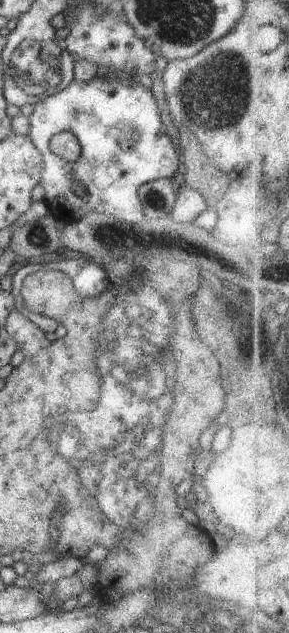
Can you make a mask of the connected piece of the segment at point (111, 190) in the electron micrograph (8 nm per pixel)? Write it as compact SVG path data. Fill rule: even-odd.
M93 76L88 82L71 80L61 91L48 95L34 103L34 109L28 116L29 139L35 149L42 155L42 171L40 185L43 187L43 200L48 213L64 224L76 220L88 211L109 214L125 223L136 224L142 217L142 207L136 191L145 182L157 178L173 177L177 169L177 153L167 136L155 98L149 89L138 82L131 85L123 84L121 77ZM60 131L71 132L79 142L80 152L72 162L65 161L51 153L48 148L48 139ZM80 183L85 187L88 197L78 197L71 185Z

